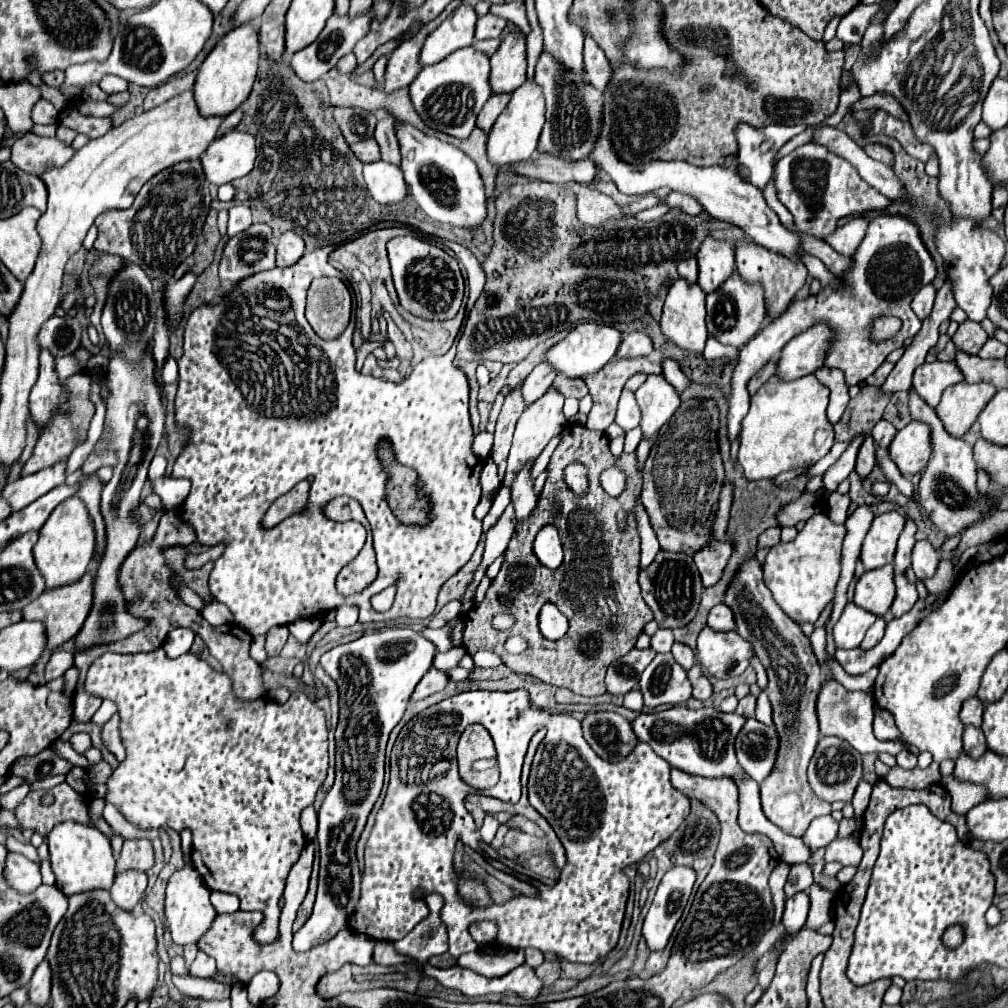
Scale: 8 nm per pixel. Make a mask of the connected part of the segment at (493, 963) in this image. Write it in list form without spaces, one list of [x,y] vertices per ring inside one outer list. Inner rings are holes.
[[[474,951],[474,953],[462,955],[458,959],[458,963],[484,977],[496,979],[496,977],[504,977],[512,969],[520,967],[524,963],[524,959],[526,959],[524,951],[508,951],[506,955],[490,955],[486,951]]]

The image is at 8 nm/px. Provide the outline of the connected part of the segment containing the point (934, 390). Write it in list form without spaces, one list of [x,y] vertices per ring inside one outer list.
[[[944,361],[934,363],[922,363],[914,371],[914,391],[930,405],[936,407],[940,403],[940,395],[946,387],[964,381],[964,375],[958,371],[958,367]]]

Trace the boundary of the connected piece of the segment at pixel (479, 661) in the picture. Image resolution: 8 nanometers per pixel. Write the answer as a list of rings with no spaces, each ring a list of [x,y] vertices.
[[[478,651],[478,653],[470,655],[470,657],[472,657],[474,665],[476,665],[476,667],[482,667],[482,669],[498,667],[498,665],[502,663],[502,659],[500,659],[496,653],[492,653],[492,651]]]

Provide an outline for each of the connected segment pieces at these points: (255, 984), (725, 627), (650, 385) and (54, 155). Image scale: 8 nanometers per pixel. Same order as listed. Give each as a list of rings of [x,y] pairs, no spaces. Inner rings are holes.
[[[264,971],[252,977],[248,983],[248,999],[254,1007],[260,1007],[266,999],[274,997],[278,993],[278,975]]]
[[[724,603],[716,605],[710,615],[708,615],[708,625],[712,629],[718,629],[718,631],[730,631],[730,629],[736,629],[736,623],[734,623],[734,615],[732,615],[732,609]]]
[[[648,375],[648,379],[636,391],[636,401],[642,409],[640,427],[644,437],[652,437],[680,405],[676,389],[662,375]]]
[[[26,133],[12,143],[10,161],[22,171],[40,175],[48,167],[62,167],[72,155],[72,145],[64,145],[56,137],[38,137],[34,133]]]

